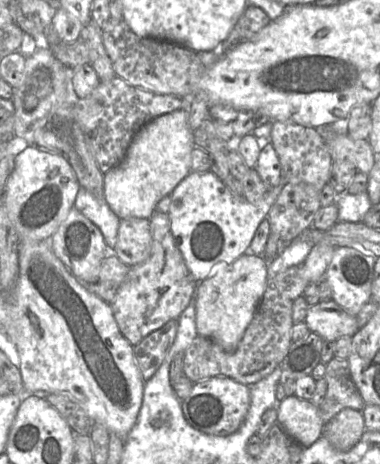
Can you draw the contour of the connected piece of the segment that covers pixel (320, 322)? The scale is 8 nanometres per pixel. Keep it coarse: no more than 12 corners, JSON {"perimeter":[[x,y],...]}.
{"perimeter":[[333,300],[309,307],[304,322],[325,341],[352,337],[356,317]]}

